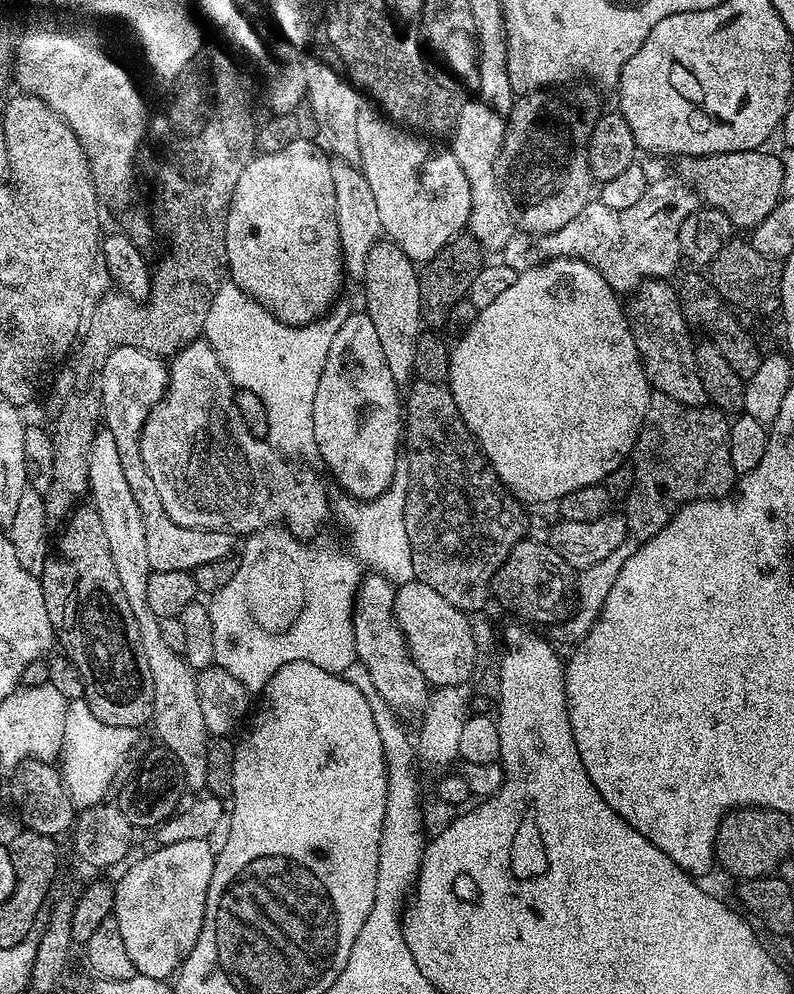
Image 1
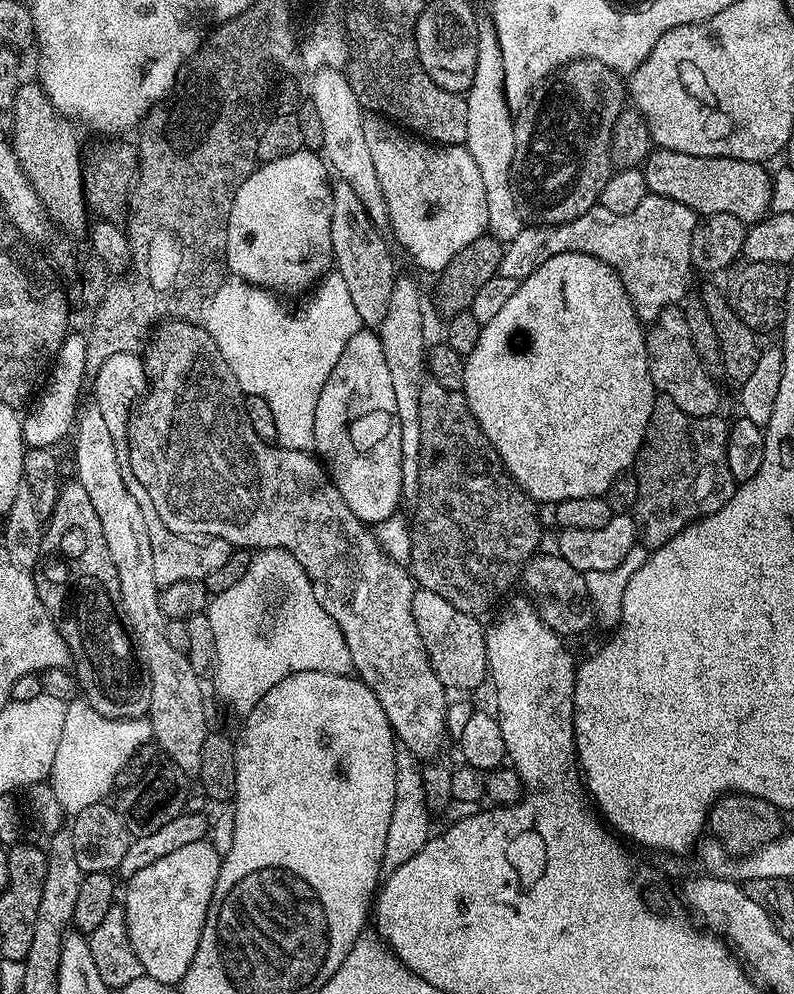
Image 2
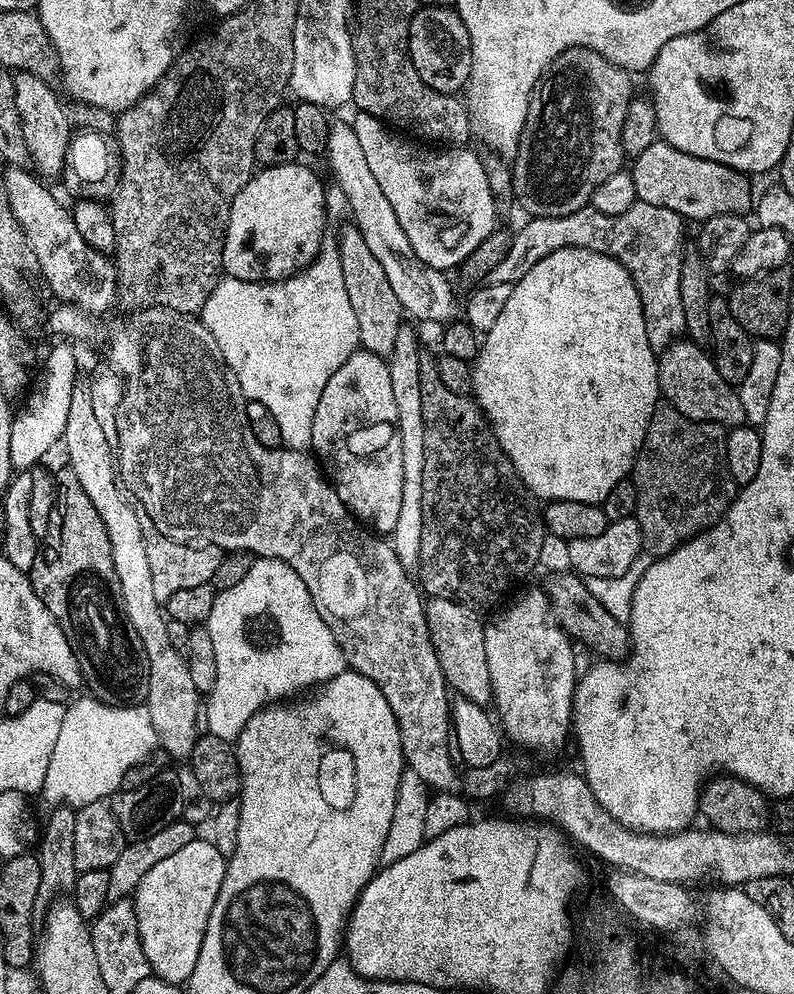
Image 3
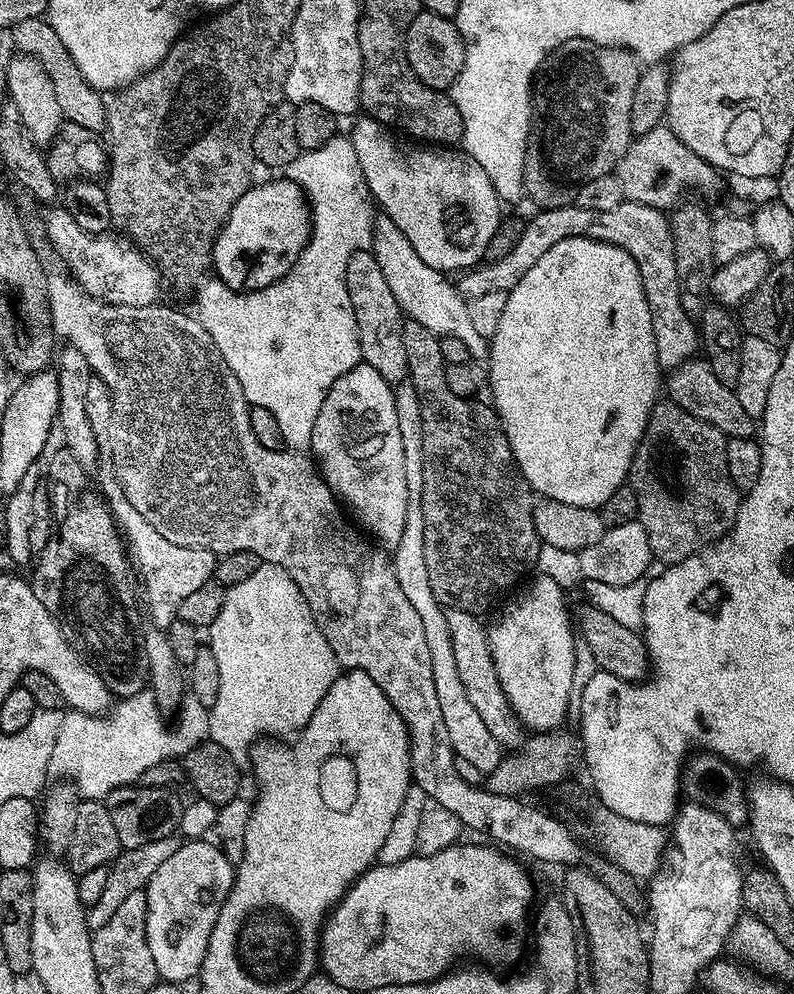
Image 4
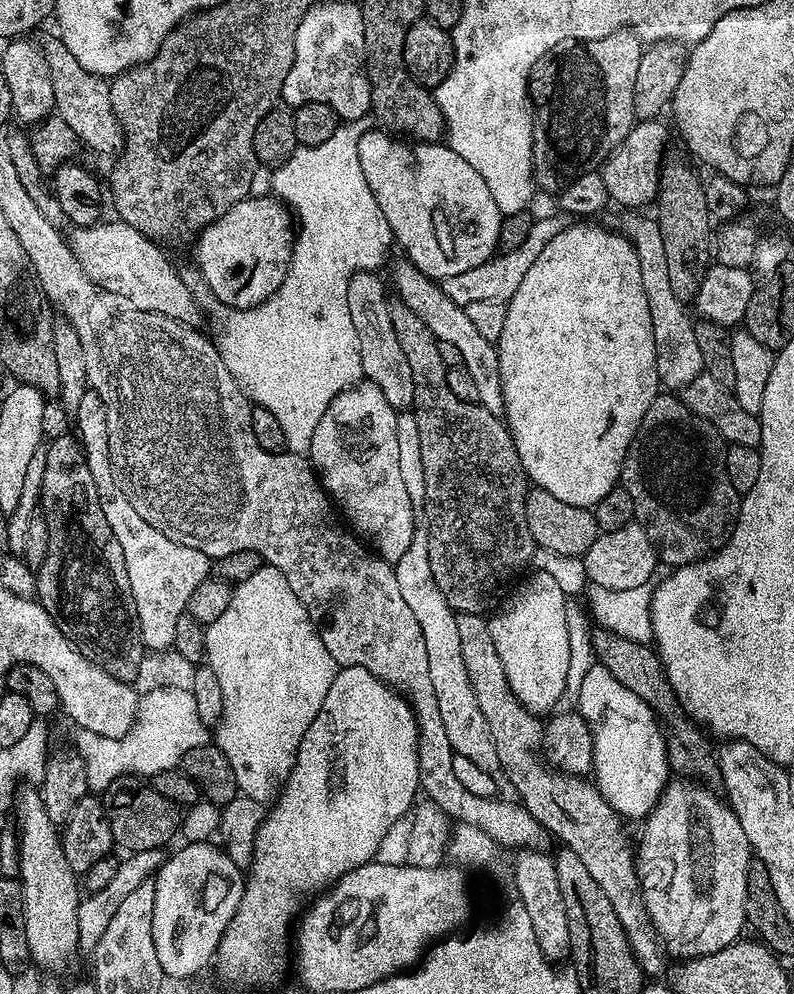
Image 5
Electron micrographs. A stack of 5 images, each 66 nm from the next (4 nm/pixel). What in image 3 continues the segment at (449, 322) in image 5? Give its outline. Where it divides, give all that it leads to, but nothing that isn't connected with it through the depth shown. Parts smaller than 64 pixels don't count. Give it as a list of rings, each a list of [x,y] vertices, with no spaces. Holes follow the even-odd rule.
[[[333,123],[328,129],[328,168],[340,187],[347,211],[352,211],[354,227],[366,238],[366,246],[386,274],[386,282],[390,282],[394,295],[398,297],[401,309],[408,312],[416,320],[440,320],[448,322],[457,315],[458,300],[452,293],[452,284],[441,269],[430,266],[414,254],[414,246],[410,246],[410,238],[406,238],[406,230],[398,223],[398,218],[391,208],[386,194],[382,194],[382,186],[378,186],[366,157],[362,155],[362,146],[358,143],[358,134],[354,134],[351,123]]]

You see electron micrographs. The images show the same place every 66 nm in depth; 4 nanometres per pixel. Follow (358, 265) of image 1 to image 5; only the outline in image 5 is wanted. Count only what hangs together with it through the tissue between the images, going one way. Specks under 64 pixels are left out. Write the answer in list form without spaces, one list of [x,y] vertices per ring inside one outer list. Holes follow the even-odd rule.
[[[375,271],[355,272],[346,286],[346,306],[350,306],[350,322],[354,322],[354,330],[358,330],[363,379],[378,386],[392,408],[408,410],[414,402],[414,378],[410,378],[406,354],[402,354],[402,346],[398,346],[398,334],[390,322],[390,292],[384,289],[383,282],[376,275]]]

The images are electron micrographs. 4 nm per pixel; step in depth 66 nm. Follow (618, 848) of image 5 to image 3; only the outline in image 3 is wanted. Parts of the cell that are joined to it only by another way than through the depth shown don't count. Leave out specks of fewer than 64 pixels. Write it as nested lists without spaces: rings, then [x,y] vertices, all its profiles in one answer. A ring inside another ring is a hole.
[[[431,597],[424,605],[424,614],[428,623],[428,637],[432,639],[434,650],[438,654],[440,669],[444,675],[444,683],[457,697],[469,700],[481,706],[493,703],[492,683],[490,682],[490,666],[486,663],[486,638],[484,637],[483,619],[479,620],[473,609],[450,602],[446,598]]]

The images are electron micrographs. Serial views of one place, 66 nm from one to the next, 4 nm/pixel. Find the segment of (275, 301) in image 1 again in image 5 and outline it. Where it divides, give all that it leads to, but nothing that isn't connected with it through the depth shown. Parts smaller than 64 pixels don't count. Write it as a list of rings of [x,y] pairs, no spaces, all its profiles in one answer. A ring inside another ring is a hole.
[[[249,195],[195,237],[196,264],[208,288],[229,308],[257,308],[282,286],[292,261],[294,217],[275,196]]]

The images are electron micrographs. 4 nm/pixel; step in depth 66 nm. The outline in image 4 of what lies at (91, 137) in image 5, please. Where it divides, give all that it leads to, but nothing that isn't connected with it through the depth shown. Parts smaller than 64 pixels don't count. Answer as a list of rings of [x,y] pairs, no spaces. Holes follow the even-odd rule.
[[[26,18],[26,22],[11,29],[10,36],[16,39],[17,53],[42,62],[42,70],[50,74],[50,82],[54,82],[54,95],[58,98],[58,106],[65,121],[70,124],[76,123],[93,132],[101,131],[105,127],[103,97],[78,70],[70,50],[66,50],[66,46],[62,46],[62,38],[54,34],[54,26],[50,26],[44,18]]]

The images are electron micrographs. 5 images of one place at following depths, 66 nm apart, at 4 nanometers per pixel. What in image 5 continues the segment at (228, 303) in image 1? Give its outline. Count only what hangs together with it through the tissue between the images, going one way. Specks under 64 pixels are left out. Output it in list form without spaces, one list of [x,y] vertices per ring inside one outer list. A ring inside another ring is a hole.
[[[341,123],[340,127],[334,130],[334,134],[330,138],[326,138],[326,142],[318,142],[318,146],[310,146],[309,148],[297,147],[296,151],[290,154],[290,158],[286,158],[286,162],[275,165],[273,172],[276,173],[272,176],[271,195],[290,209],[295,223],[298,225],[292,246],[292,261],[288,267],[286,278],[282,282],[282,286],[278,286],[276,293],[270,299],[263,300],[257,308],[231,309],[227,304],[217,303],[216,309],[212,312],[217,326],[220,327],[218,347],[222,362],[226,362],[226,370],[230,370],[230,374],[234,374],[238,386],[255,407],[270,410],[270,414],[274,414],[274,418],[278,418],[286,437],[287,451],[297,454],[307,454],[310,450],[310,442],[314,438],[314,429],[318,427],[318,422],[322,422],[322,414],[326,414],[330,402],[334,402],[334,398],[338,394],[342,394],[353,384],[361,383],[364,375],[362,354],[358,346],[358,330],[354,330],[354,322],[350,322],[350,306],[346,306],[346,286],[355,272],[370,272],[379,269],[379,264],[388,256],[388,247],[393,247],[394,244],[390,226],[386,222],[382,210],[378,210],[378,202],[374,198],[370,186],[366,186],[366,178],[362,174],[362,162],[358,162],[360,133],[361,129],[355,123]]]

